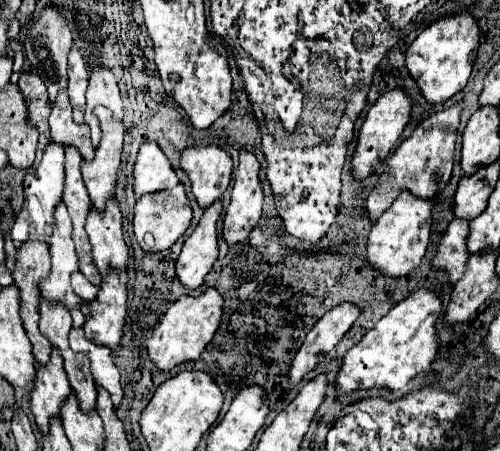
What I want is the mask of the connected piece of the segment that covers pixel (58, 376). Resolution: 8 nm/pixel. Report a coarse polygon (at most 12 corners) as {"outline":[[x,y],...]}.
{"outline":[[62,357],[36,365],[30,411],[40,431],[72,389]]}

